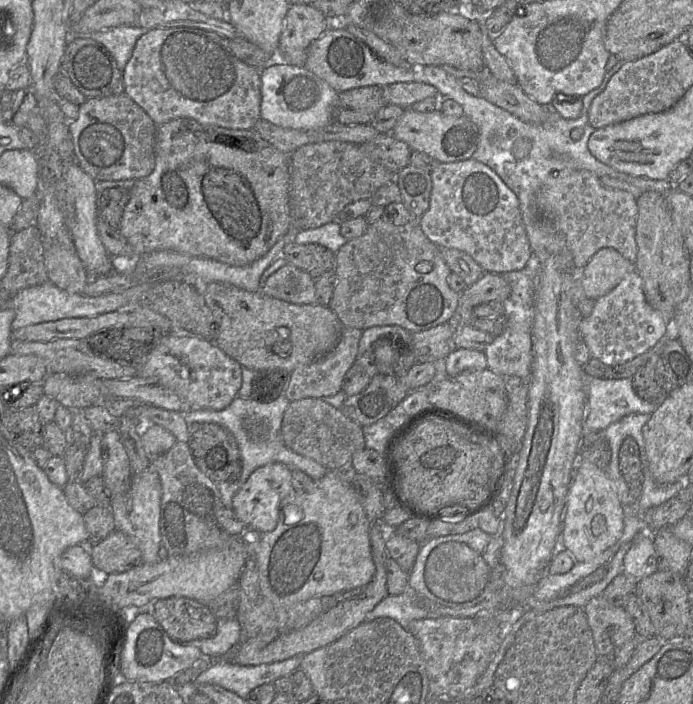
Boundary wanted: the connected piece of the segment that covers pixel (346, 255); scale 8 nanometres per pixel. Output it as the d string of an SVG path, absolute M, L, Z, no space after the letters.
M379 219L365 233L347 241L335 254L336 286L328 307L343 327L364 330L374 326L398 325L410 332L420 332L437 325L453 322L459 293L447 283L451 273L440 248L431 242L414 219L403 226Z

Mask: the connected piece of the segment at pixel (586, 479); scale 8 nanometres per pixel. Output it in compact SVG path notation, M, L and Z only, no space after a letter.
M589 461L578 462L566 497L560 548L567 550L575 562L589 562L613 546L623 529L624 510L607 474Z

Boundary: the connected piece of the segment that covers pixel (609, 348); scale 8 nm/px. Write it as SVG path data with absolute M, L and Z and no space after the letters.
M634 269L608 294L595 300L591 314L581 320L579 332L591 358L617 365L653 348L668 334L668 321L646 301L642 278Z

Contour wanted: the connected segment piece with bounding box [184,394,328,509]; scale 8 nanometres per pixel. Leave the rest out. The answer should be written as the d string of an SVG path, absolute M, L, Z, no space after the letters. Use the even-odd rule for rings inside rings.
M281 395L271 402L259 402L251 398L236 397L223 410L198 409L189 410L184 413L185 420L189 426L192 423L215 423L228 429L235 437L242 459L242 472L238 479L233 481L214 482L220 491L224 507L232 508L232 501L235 494L240 490L249 476L259 467L271 464L282 463L290 469L297 469L305 472L313 480L324 477L328 469L318 462L304 457L283 443L281 436L281 422L285 410L290 401Z

